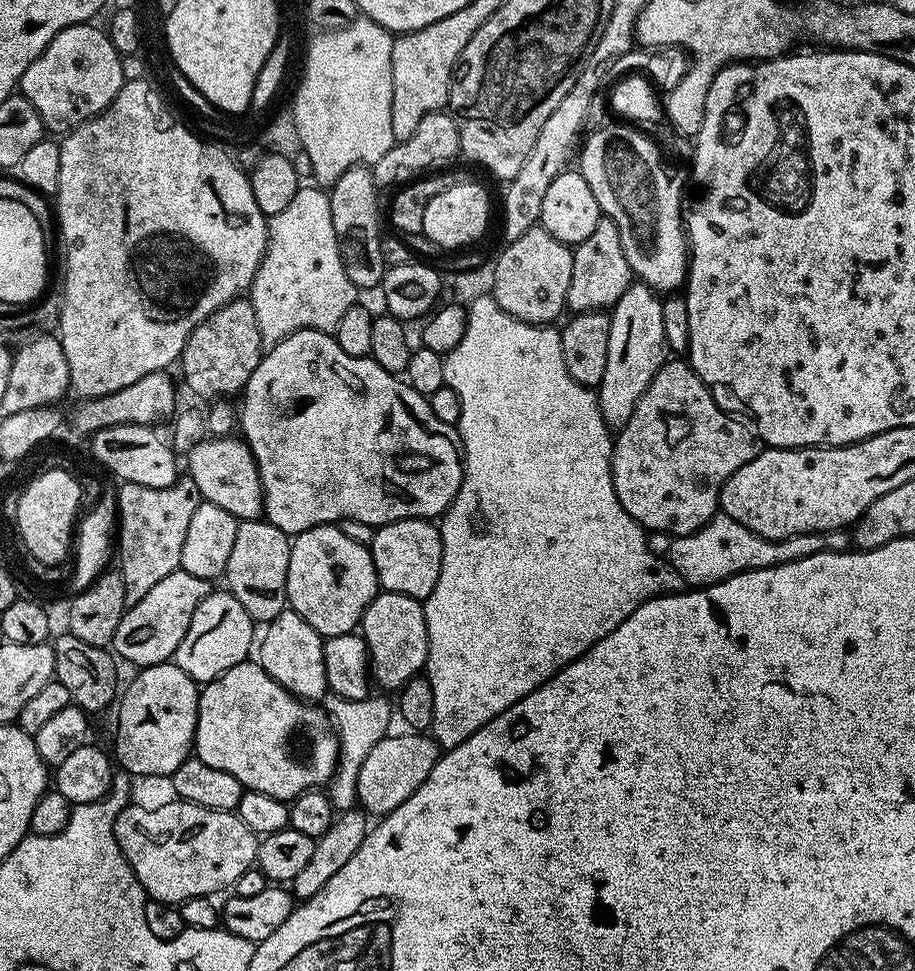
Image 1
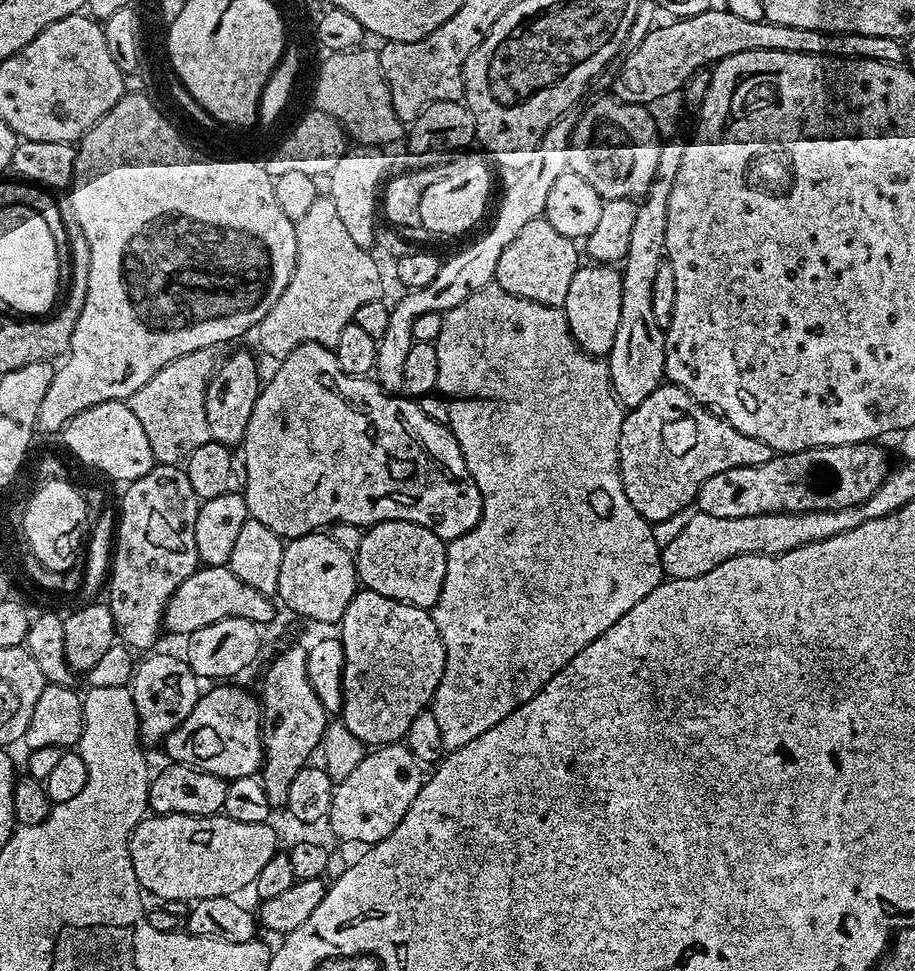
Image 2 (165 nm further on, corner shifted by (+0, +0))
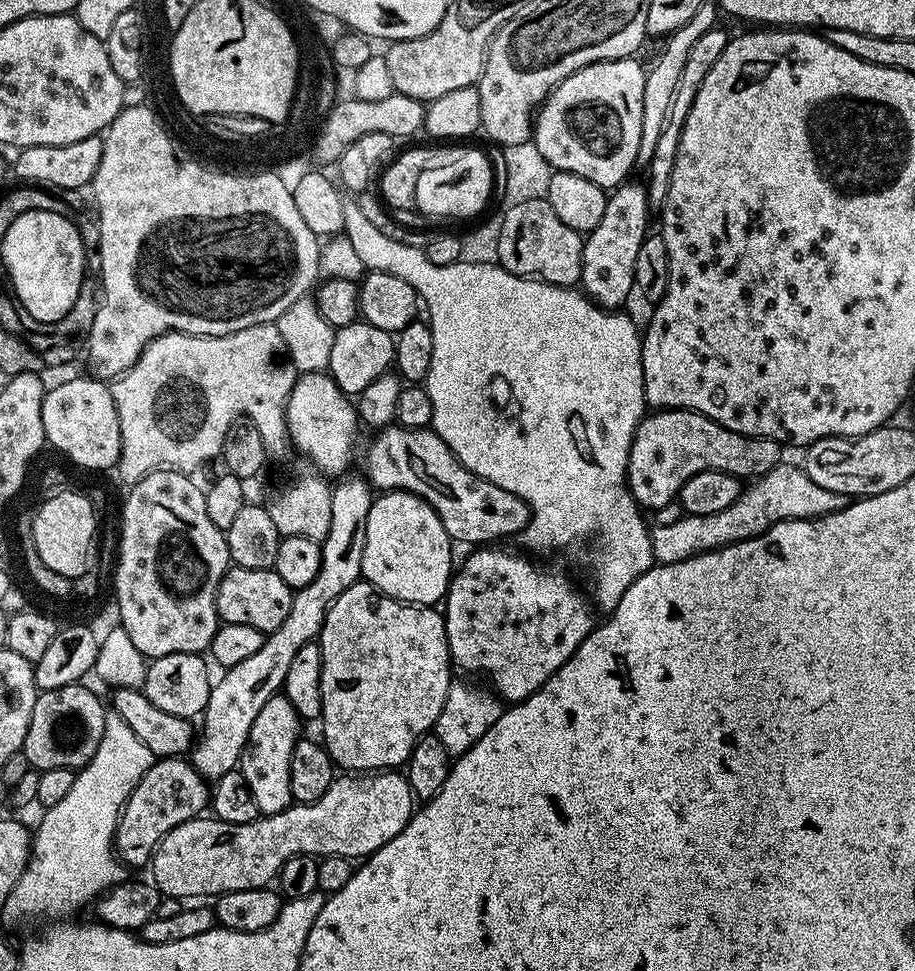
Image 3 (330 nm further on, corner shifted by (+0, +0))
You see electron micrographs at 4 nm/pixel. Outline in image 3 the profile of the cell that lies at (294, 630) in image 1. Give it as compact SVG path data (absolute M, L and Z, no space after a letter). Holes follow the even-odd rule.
M282 694L272 696L270 702L262 706L258 718L254 718L254 726L250 726L250 738L240 756L238 771L246 778L246 786L250 786L261 816L273 816L294 803L290 790L290 754L301 739L300 727L300 715Z

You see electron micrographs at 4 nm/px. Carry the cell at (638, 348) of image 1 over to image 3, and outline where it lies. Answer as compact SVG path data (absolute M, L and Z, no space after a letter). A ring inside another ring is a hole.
M717 26L706 30L686 58L686 67L678 78L678 87L674 90L674 99L670 102L670 114L666 114L666 126L662 126L662 135L658 137L658 143L654 149L654 158L650 158L650 166L646 173L646 187L648 189L648 202L653 209L663 209L664 199L670 190L670 178L674 174L674 162L678 162L678 146L682 142L682 130L686 126L686 118L690 118L690 106L694 106L694 98L698 98L698 90L702 90L702 82L706 82L706 74L722 58L722 50L726 50L730 32L723 26Z

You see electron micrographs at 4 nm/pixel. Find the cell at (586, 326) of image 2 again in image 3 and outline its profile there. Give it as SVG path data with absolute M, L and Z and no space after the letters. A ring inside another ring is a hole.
M625 182L611 189L606 202L606 214L602 214L602 222L587 233L582 250L582 274L579 287L585 296L594 304L609 310L620 310L625 307L628 295L633 295L634 258L638 258L638 250L645 236L649 235L648 189L643 183Z

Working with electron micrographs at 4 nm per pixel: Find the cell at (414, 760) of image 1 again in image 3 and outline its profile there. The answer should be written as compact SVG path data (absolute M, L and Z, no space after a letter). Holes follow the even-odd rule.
M384 770L379 774L340 774L335 777L330 786L330 790L326 790L326 794L322 794L322 798L318 798L313 804L297 804L293 803L292 807L282 810L273 816L261 816L259 820L254 822L246 822L245 824L231 824L230 822L222 822L215 818L197 818L182 822L182 826L174 826L174 830L170 830L162 838L162 842L156 847L150 861L150 869L152 868L151 879L154 881L165 897L168 896L209 896L215 898L222 895L223 892L237 892L238 890L250 890L251 888L269 887L279 877L282 866L286 862L286 858L294 858L295 856L315 856L323 858L325 856L347 856L349 858L367 858L373 852L378 851L382 846L386 846L386 842L390 842L390 838L394 838L408 824L408 820L412 817L414 811L414 797L412 787L408 785L408 777L400 770Z

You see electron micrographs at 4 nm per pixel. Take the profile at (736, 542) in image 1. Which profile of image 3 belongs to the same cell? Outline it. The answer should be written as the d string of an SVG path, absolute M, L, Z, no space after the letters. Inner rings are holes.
M799 463L775 464L766 475L755 477L749 484L752 485L749 488L747 485L731 506L726 506L726 510L718 510L718 514L684 514L681 520L672 520L657 528L655 525L651 529L653 561L656 564L682 562L691 556L715 552L717 548L725 548L728 544L760 536L770 530L770 526L783 520L813 520L842 510L850 503L849 497L818 486Z

